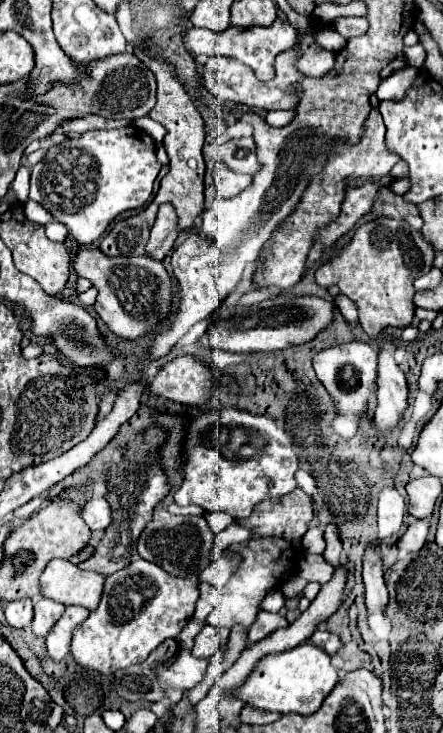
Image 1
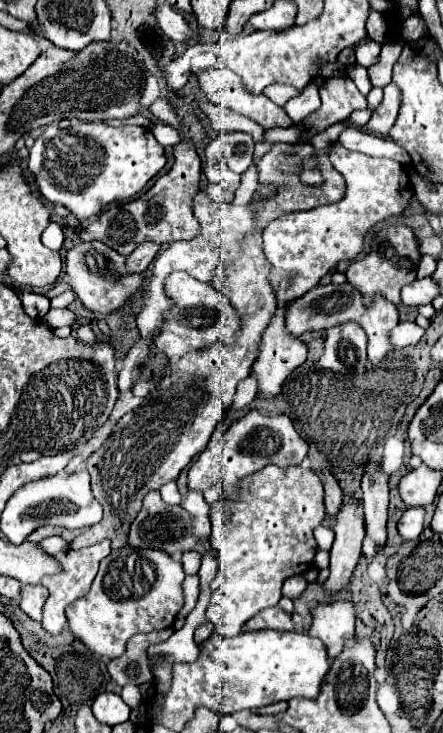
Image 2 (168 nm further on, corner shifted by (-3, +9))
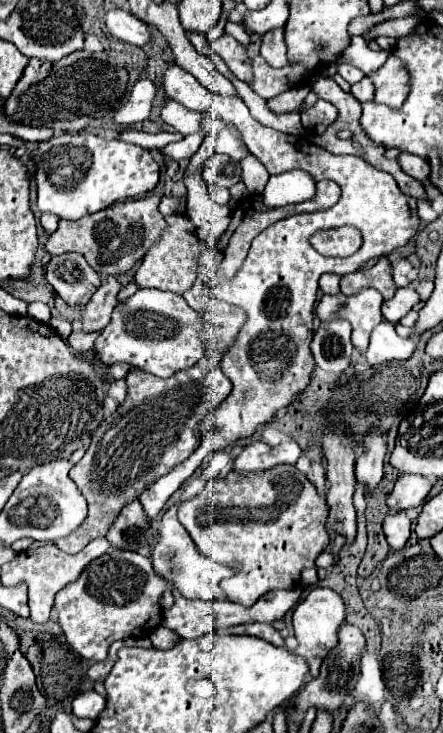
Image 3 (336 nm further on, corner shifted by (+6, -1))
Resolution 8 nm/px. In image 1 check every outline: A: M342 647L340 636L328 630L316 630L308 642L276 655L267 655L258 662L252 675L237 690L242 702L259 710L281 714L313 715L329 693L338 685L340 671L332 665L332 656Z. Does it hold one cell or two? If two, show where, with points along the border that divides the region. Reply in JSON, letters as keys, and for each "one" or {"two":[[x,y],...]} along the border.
{"A":{"two":[[307,642],[319,646],[331,656]]}}

